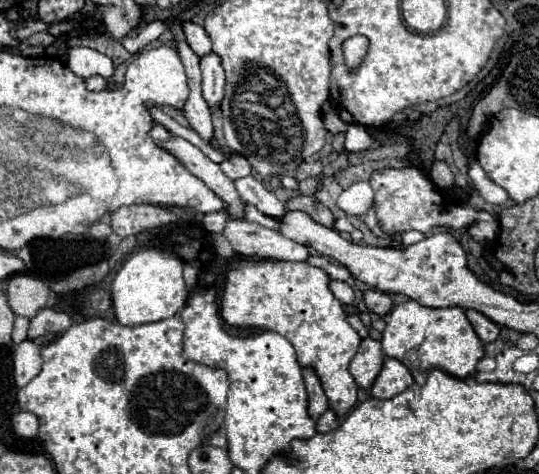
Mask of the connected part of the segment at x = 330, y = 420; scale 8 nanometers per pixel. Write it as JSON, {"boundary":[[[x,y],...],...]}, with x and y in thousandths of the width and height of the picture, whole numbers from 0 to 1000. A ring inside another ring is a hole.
{"boundary":[[[605,865],[605,869],[590,882],[590,899],[586,899],[586,907],[601,916],[605,907],[620,907],[620,899],[627,899],[627,878],[623,878],[620,865]]]}

